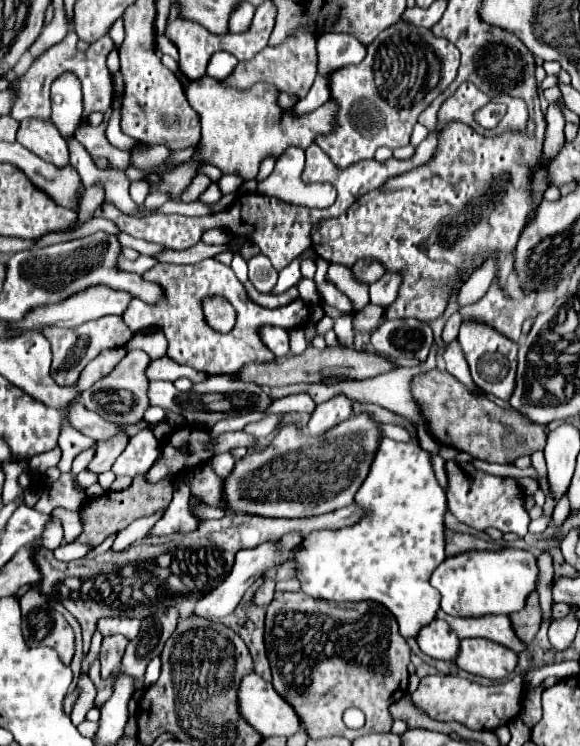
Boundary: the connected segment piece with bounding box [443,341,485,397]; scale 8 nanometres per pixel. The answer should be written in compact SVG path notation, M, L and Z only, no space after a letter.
M453 341L453 343L447 345L447 351L445 351L443 359L445 359L447 371L449 371L453 377L457 377L459 383L463 383L463 385L465 385L471 393L475 393L477 397L485 397L485 393L481 393L481 391L477 389L477 385L473 383L471 373L469 373L469 365L467 365L467 361L465 361L465 357L463 357L463 351L461 351L461 347L459 347L457 341Z

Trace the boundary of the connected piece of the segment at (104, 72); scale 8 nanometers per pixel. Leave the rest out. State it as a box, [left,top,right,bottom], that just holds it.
[11,31,113,121]

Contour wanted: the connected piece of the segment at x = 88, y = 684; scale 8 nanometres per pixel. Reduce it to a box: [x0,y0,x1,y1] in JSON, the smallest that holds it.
[71,671,97,725]

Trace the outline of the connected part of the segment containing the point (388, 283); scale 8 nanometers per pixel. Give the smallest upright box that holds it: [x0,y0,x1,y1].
[371,273,401,307]

